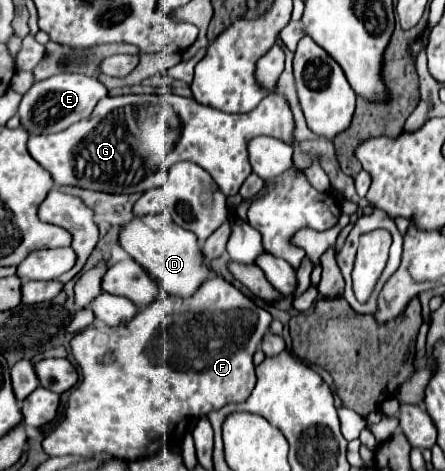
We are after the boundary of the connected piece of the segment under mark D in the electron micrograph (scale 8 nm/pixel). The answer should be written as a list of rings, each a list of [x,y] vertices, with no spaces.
[[[168,213],[138,215],[120,229],[120,247],[140,263],[168,295],[192,297],[194,291],[210,277],[210,269],[200,259],[200,245],[192,231],[176,225]]]

